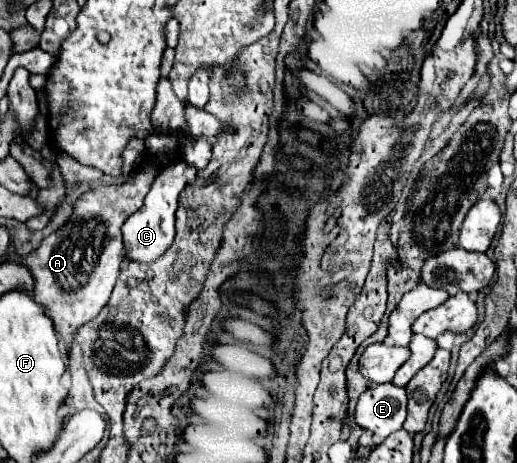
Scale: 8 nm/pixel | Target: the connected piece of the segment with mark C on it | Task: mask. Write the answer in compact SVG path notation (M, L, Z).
M177 159L177 161L171 161L169 165L165 165L161 169L159 177L155 177L151 191L145 197L143 209L133 213L123 223L121 233L125 239L125 259L137 261L137 263L149 263L149 261L155 261L157 257L161 257L169 249L169 245L175 239L175 211L179 205L179 195L187 187L185 169L187 169L187 163L183 159Z

